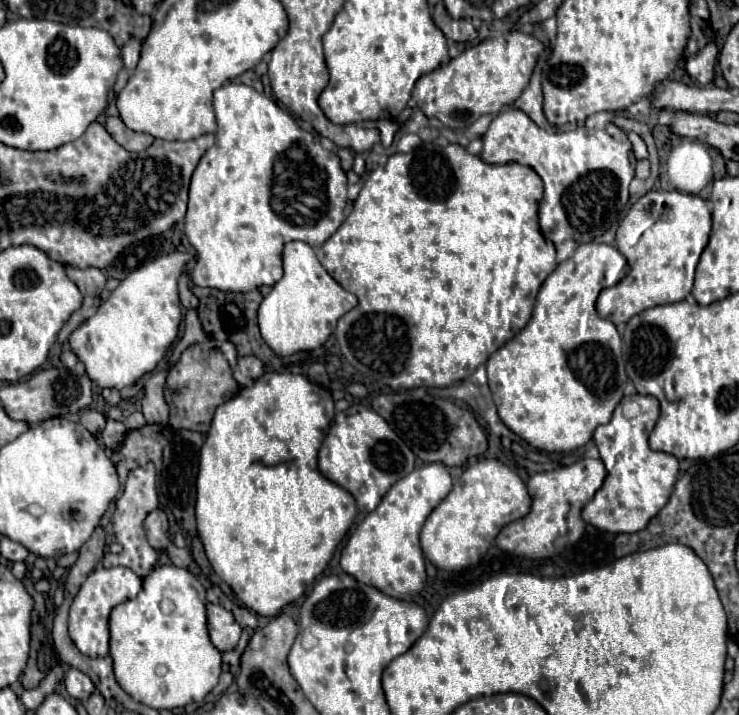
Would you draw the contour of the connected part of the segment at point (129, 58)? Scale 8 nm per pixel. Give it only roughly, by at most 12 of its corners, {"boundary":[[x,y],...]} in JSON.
{"boundary":[[130,39],[122,47],[126,69],[134,69],[140,58],[140,43]]}

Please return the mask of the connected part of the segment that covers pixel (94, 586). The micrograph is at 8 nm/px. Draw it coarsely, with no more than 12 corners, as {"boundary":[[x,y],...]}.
{"boundary":[[98,567],[70,607],[68,631],[88,657],[106,657],[112,607],[136,597],[128,567]]}

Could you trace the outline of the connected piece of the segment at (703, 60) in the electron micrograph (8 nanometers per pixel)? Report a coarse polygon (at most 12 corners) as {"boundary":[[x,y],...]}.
{"boundary":[[708,43],[686,59],[686,71],[700,85],[714,79],[718,49]]}

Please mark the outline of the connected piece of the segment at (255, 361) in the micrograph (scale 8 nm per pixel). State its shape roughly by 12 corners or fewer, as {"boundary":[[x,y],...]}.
{"boundary":[[238,357],[234,379],[250,387],[262,375],[258,357]]}

